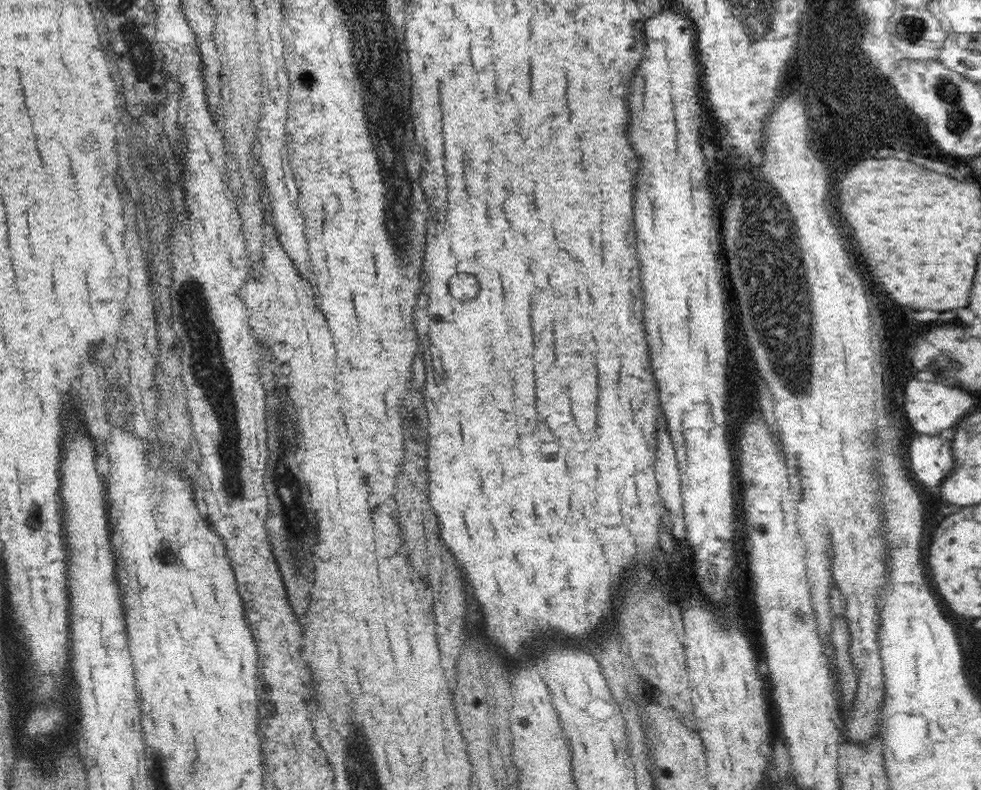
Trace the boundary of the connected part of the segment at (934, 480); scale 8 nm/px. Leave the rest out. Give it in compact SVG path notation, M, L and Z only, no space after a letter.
M920 434L912 437L908 444L908 455L915 480L928 488L942 488L948 476L952 478L958 468L952 442L940 435Z

